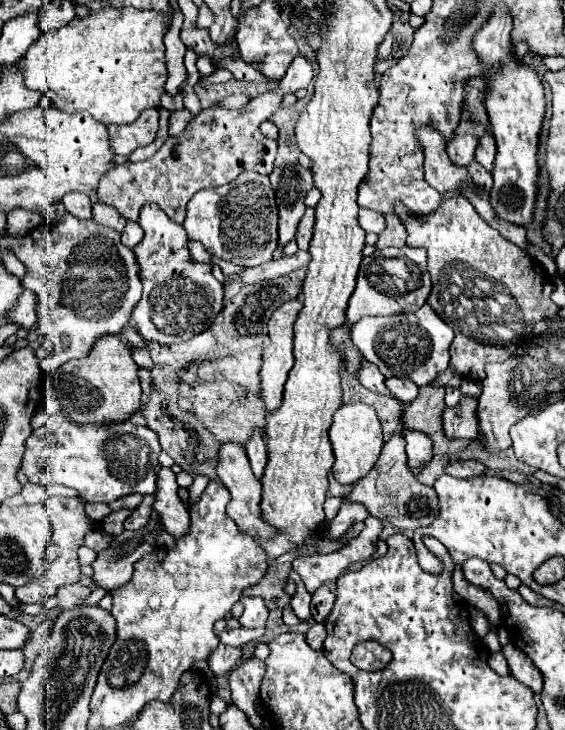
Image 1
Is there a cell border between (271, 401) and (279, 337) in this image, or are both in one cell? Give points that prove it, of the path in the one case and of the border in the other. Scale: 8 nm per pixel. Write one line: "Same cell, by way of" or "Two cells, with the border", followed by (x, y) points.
Same cell, by way of (275, 369)

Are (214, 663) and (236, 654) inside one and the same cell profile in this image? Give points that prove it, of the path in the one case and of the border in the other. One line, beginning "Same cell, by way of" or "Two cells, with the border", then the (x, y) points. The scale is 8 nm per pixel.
Same cell, by way of (228, 663)

